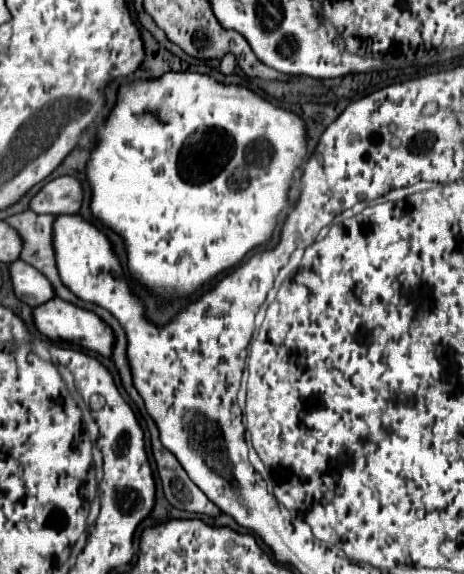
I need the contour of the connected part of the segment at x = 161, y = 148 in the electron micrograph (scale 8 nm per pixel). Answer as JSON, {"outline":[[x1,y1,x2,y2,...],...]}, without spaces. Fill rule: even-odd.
{"outline":[[166,72,158,80,140,80,134,84,128,84,120,88,118,104,114,106,110,118,98,132,98,144,94,152,90,154,88,160,88,180,92,186,92,214,102,220,106,226,116,230,124,242,126,242,126,252,128,252,128,270,130,274,148,286,152,292,164,296,164,298,178,298,178,296,188,296,196,292,198,286,220,274,222,270,236,266,246,252,250,252,256,246,262,246,264,242,270,240,278,216,288,204,288,188,294,172,300,166,300,160,306,150,306,140,304,140,304,122,300,116,276,108,270,102,262,100,258,94,244,86,224,86,218,84,212,76,206,74,192,74,192,72]]}

